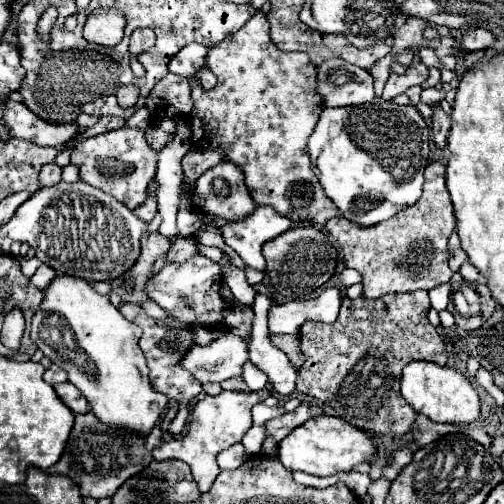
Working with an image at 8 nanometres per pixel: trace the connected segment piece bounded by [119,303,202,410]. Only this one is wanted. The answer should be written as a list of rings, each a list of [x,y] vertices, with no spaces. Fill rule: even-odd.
[[[126,303],[119,310],[130,322],[137,322],[137,318],[140,317],[140,326],[144,330],[144,334],[140,338],[140,348],[142,348],[146,360],[148,360],[150,370],[152,370],[150,372],[152,388],[156,388],[156,392],[164,394],[168,400],[174,400],[178,404],[178,408],[186,408],[188,410],[190,400],[202,392],[200,382],[186,368],[180,366],[180,360],[196,344],[194,342],[192,326],[190,324],[184,324],[184,322],[178,322],[172,314],[168,314],[166,320],[154,320],[154,318],[142,316],[144,311],[137,304]]]

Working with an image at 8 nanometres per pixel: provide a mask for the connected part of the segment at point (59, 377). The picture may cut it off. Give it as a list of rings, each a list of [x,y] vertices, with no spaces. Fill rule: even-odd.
[[[50,366],[46,372],[44,372],[44,380],[48,382],[48,384],[60,384],[60,382],[68,382],[68,376],[66,376],[66,372],[60,368],[60,366]]]

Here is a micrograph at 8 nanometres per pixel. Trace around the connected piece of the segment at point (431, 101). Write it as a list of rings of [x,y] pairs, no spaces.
[[[426,88],[422,90],[422,102],[428,106],[436,106],[440,100],[446,98],[445,90],[436,90],[436,88]]]

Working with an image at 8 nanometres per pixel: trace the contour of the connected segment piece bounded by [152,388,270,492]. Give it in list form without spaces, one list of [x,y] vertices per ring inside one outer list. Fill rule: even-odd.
[[[266,388],[260,392],[250,392],[250,394],[222,392],[218,396],[206,396],[204,400],[196,402],[196,406],[190,412],[190,434],[178,442],[164,444],[166,448],[161,448],[161,446],[154,448],[154,452],[152,452],[154,460],[182,460],[182,462],[186,462],[192,470],[192,476],[198,484],[198,490],[208,492],[212,488],[216,476],[220,474],[220,468],[216,464],[216,456],[224,448],[228,448],[244,438],[244,434],[252,426],[252,406],[260,404],[268,396],[270,396],[270,392]]]

